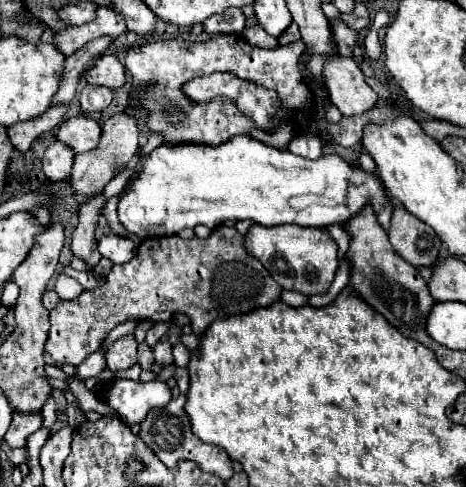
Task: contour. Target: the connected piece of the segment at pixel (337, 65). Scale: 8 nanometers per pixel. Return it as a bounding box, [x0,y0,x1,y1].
[323,55,379,115]

